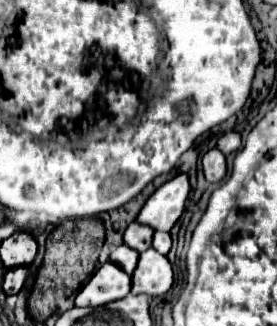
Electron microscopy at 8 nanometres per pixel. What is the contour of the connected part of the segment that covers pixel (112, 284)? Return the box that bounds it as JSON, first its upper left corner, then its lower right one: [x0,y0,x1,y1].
[76,262,130,306]

